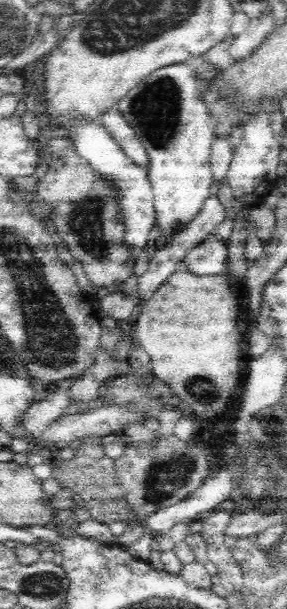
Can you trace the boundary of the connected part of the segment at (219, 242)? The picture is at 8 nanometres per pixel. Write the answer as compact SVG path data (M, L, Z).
M217 231L189 251L177 269L193 270L195 274L221 274L227 268L227 241Z

